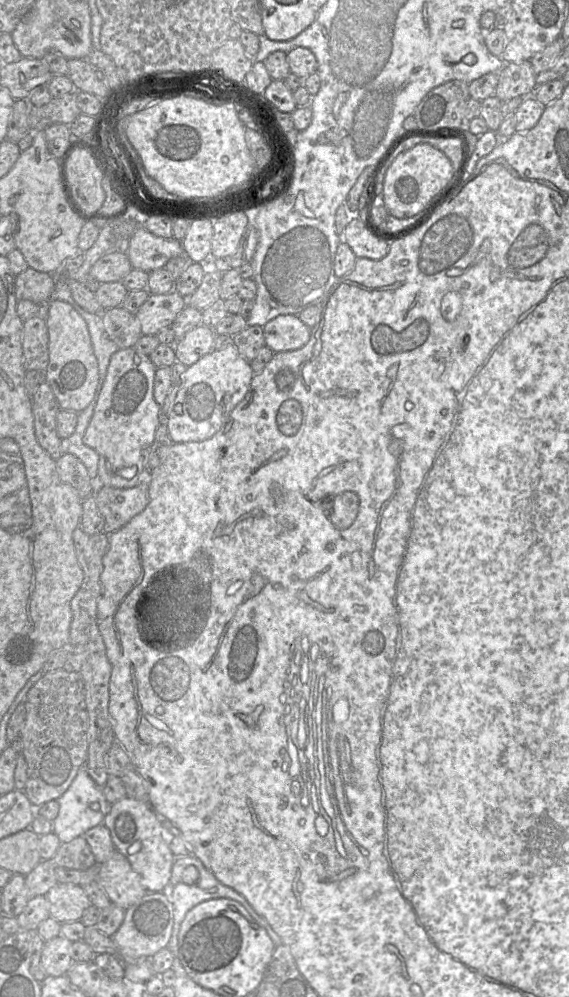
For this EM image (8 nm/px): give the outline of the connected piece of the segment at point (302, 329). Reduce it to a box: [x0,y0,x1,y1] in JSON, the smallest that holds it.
[263,315,311,353]

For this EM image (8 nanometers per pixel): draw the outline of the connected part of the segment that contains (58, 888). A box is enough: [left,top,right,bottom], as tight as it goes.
[45,883,91,924]

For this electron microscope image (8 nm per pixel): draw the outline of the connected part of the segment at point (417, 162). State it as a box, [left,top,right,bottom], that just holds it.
[383,143,452,218]

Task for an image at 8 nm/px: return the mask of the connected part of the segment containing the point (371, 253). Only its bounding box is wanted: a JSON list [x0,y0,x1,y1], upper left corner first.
[344,215,389,260]

